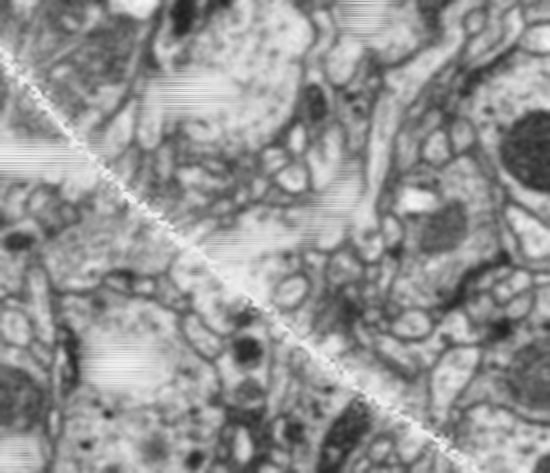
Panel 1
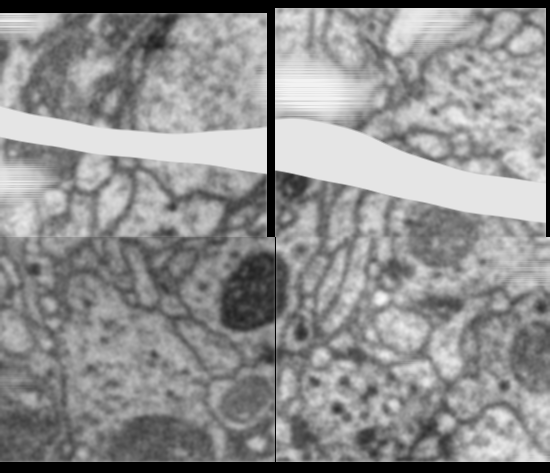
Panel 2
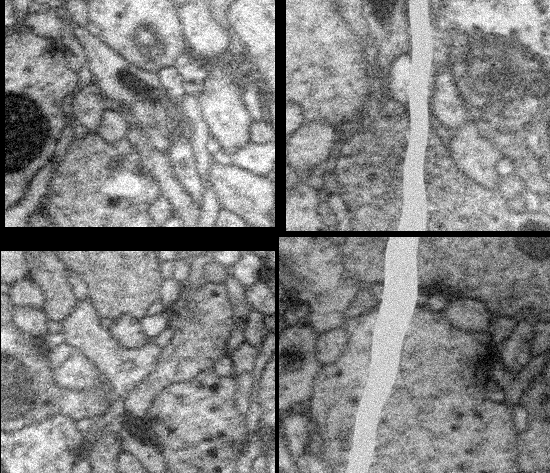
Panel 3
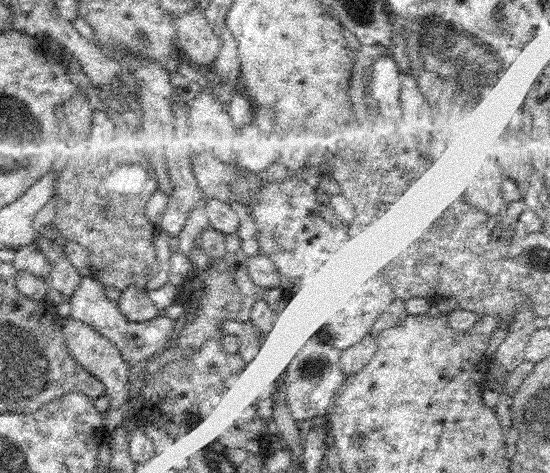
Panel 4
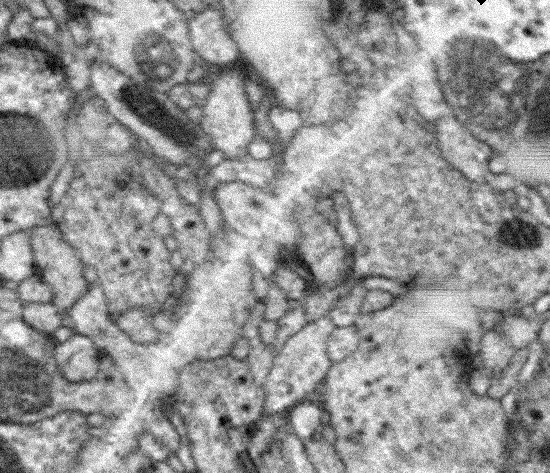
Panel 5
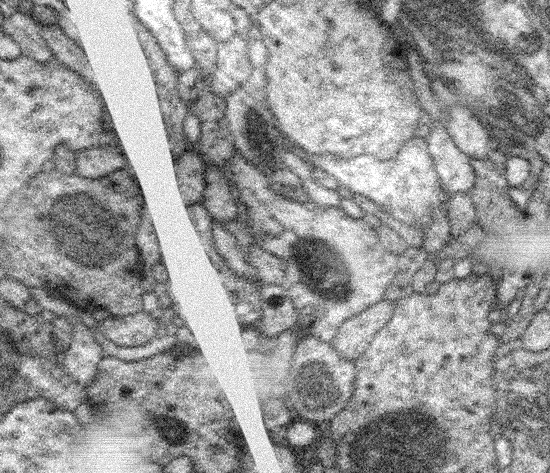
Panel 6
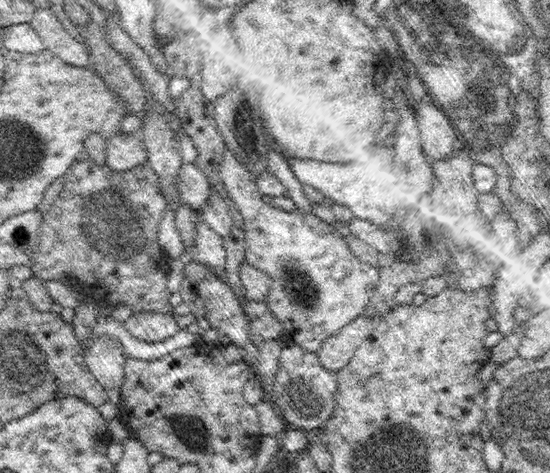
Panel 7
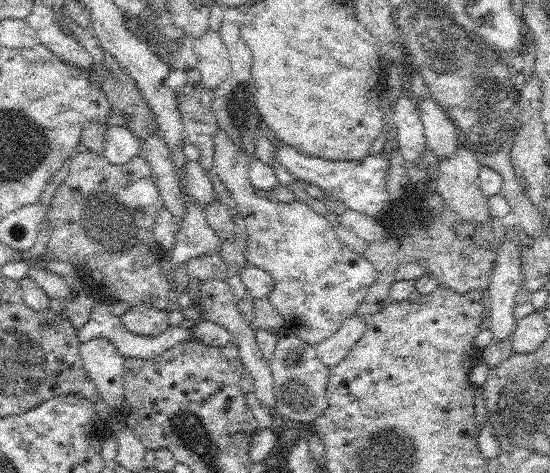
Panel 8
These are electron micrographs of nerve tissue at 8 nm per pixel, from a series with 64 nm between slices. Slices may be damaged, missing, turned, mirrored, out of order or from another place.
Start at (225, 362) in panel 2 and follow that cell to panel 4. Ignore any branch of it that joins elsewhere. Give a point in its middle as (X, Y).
(353, 360)

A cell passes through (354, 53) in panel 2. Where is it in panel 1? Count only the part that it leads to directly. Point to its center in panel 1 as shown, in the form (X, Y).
(341, 61)

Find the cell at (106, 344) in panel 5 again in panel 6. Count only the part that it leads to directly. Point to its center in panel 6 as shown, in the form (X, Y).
(160, 344)

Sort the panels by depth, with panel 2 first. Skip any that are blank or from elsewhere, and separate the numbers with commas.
2, 6, 7, 8, 1, 4, 3, 5

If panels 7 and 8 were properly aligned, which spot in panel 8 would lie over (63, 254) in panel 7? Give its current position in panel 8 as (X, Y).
(58, 250)

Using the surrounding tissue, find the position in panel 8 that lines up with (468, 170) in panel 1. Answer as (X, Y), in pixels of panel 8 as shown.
(88, 164)

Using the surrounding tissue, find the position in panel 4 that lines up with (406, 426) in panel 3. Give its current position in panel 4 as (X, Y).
(404, 432)

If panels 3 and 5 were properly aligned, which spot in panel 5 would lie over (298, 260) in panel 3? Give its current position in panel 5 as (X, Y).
(311, 256)

